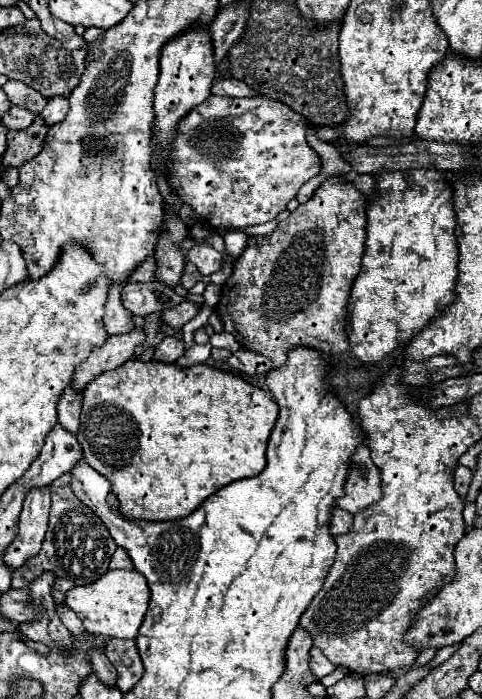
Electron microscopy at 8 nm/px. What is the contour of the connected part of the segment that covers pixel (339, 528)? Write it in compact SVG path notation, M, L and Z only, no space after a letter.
M335 508L335 510L333 510L333 520L331 520L331 534L333 534L333 536L343 534L345 530L351 528L351 522L353 522L353 516L351 516L351 514L343 512L341 508Z

